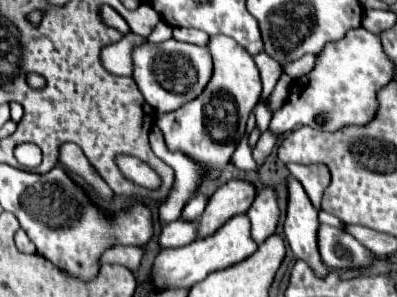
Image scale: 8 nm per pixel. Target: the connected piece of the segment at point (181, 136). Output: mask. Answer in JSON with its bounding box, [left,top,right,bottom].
[157,35,261,177]

